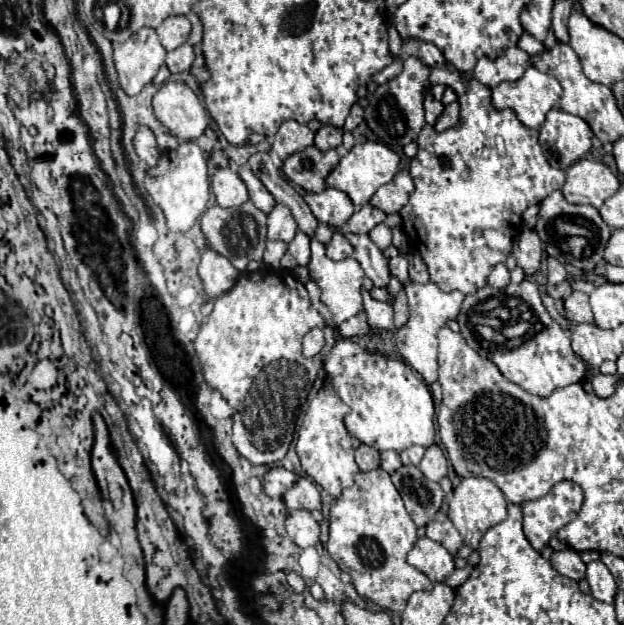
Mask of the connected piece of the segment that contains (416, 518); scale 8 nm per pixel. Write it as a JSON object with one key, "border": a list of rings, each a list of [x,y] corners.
{"border":[[[401,466],[391,474],[393,484],[397,486],[405,508],[417,526],[427,526],[435,514],[441,510],[445,492],[437,482],[425,480],[419,468]]]}

